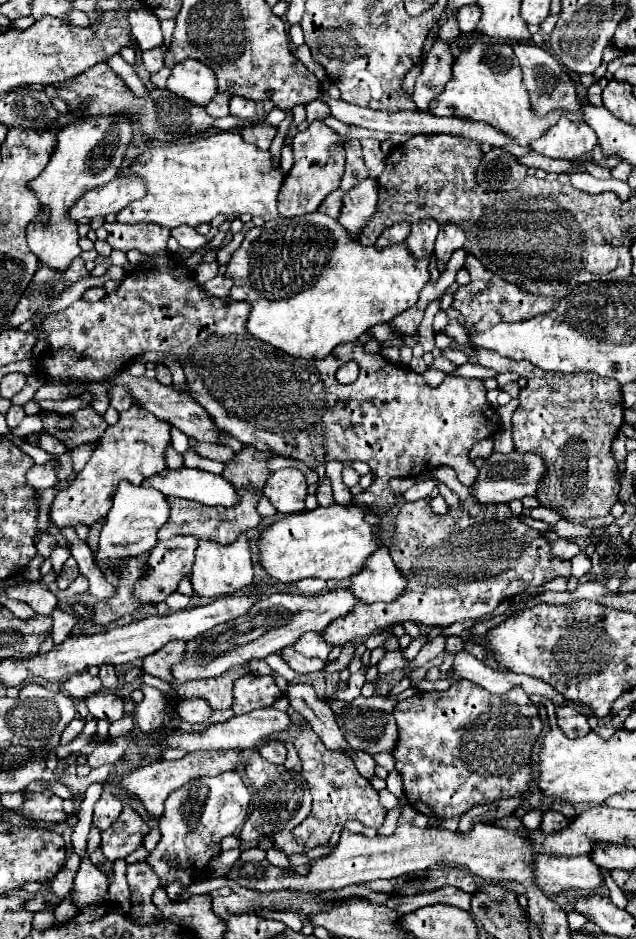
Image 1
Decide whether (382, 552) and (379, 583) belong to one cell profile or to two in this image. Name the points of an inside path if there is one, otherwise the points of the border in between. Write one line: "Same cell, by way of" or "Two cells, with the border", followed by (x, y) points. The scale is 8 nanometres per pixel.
Same cell, by way of (381, 568)

